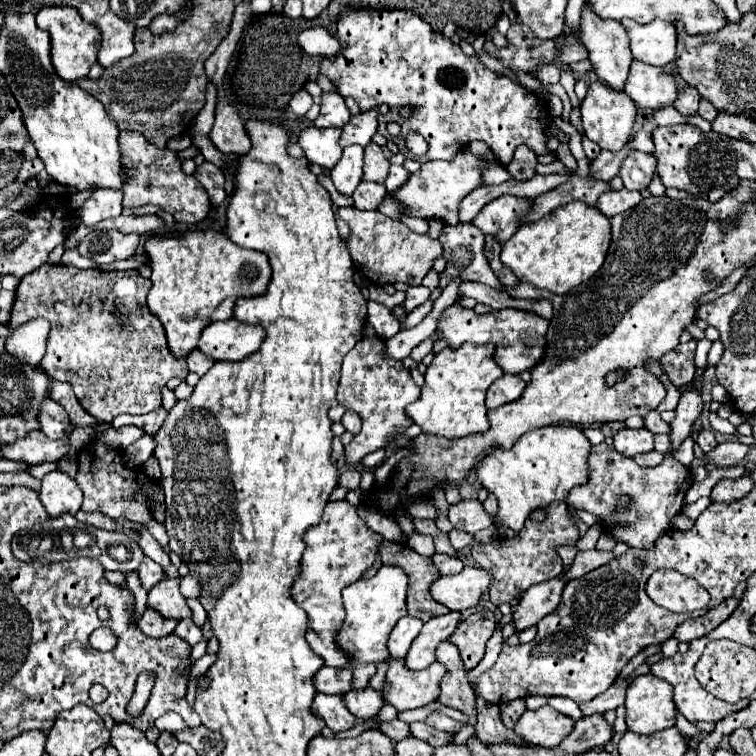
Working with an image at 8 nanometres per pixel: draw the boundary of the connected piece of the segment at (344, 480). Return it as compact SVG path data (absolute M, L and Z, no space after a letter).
M345 469L339 475L339 485L347 487L347 489L357 489L361 483L361 473L357 469Z

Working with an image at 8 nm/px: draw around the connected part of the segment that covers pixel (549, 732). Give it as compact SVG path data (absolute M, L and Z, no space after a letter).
M543 705L535 711L525 711L519 721L515 723L513 731L529 745L539 745L539 747L557 747L561 739L569 733L573 727L573 719L555 711L549 705Z

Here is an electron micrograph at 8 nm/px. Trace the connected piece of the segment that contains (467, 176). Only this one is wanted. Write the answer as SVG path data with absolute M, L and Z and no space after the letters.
M465 149L461 151L461 155L457 155L457 159L423 163L419 171L409 175L407 183L403 183L399 189L391 193L391 197L401 205L403 213L409 217L421 217L421 219L443 217L447 223L459 223L457 207L461 199L469 195L469 191L481 185L481 169L483 169L483 161Z

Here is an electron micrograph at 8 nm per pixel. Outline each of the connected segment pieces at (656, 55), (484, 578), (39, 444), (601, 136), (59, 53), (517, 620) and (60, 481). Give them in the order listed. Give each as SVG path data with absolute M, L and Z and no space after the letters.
M621 21L621 25L631 39L631 53L635 59L641 59L655 67L663 67L675 61L675 25L661 21L653 21L649 25Z
M465 567L459 575L439 577L431 587L431 595L451 611L465 611L479 603L489 583L491 575L485 569Z
M33 431L25 439L19 439L13 445L1 447L1 451L7 459L37 465L37 463L45 463L45 461L59 461L69 451L69 447L71 445L65 439L53 441L53 439L45 437L45 433Z
M595 81L589 85L587 97L581 101L581 115L583 115L583 129L591 141L595 141L601 149L619 151L633 133L637 105L625 91L613 91L609 85Z
M45 7L37 13L37 27L47 31L51 37L51 63L55 73L65 81L77 81L87 77L93 63L97 63L97 29L85 23L73 7Z
M553 579L549 583L541 583L537 587L531 587L519 601L519 605L513 609L513 627L515 633L521 633L533 625L539 623L545 615L557 609L561 601L565 581Z
M53 471L53 473L45 475L41 481L39 501L43 503L49 517L55 517L61 513L75 515L81 509L83 493L81 493L79 485L67 473Z

